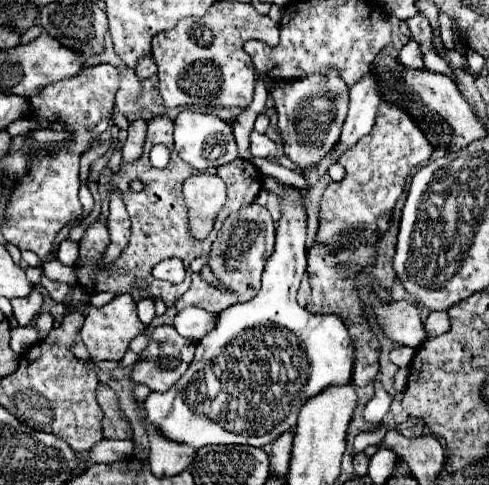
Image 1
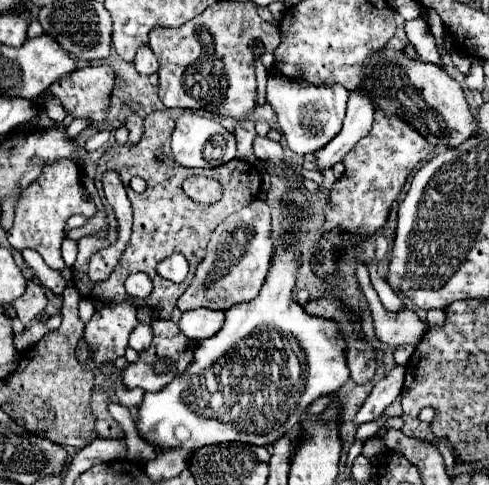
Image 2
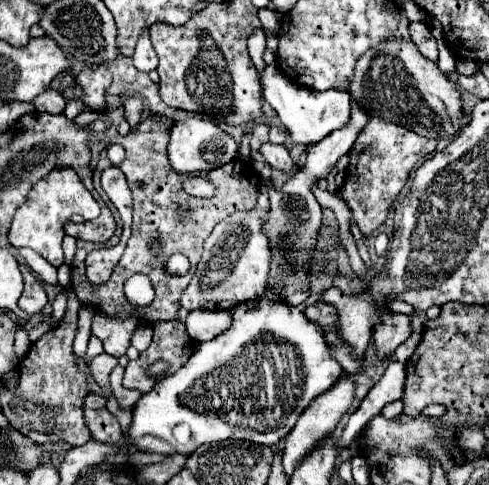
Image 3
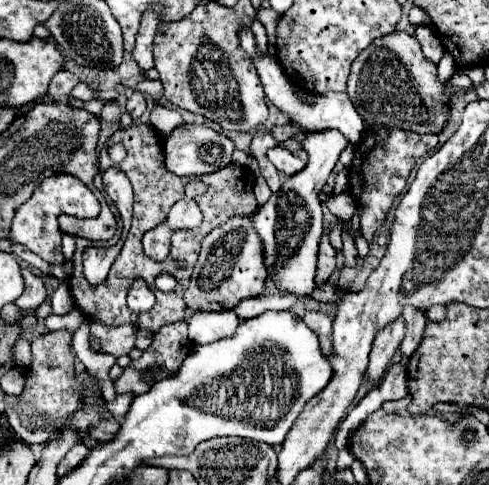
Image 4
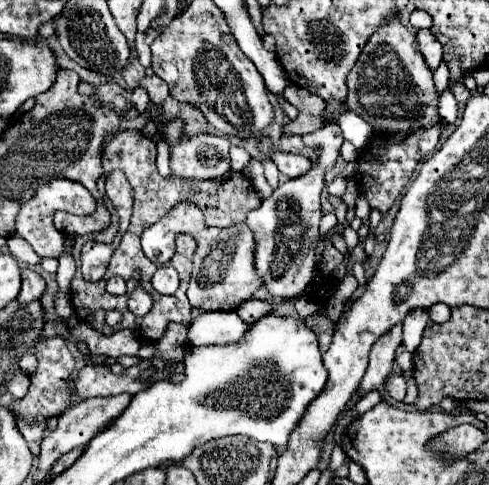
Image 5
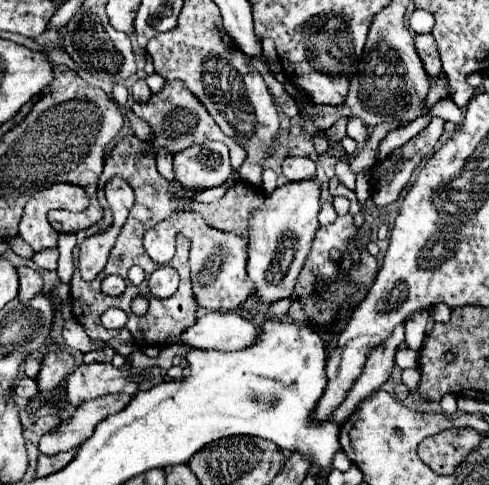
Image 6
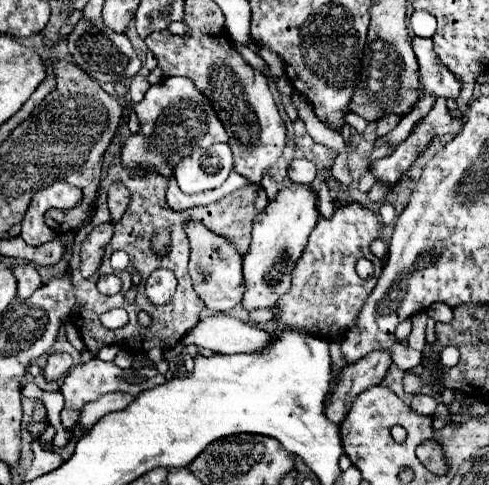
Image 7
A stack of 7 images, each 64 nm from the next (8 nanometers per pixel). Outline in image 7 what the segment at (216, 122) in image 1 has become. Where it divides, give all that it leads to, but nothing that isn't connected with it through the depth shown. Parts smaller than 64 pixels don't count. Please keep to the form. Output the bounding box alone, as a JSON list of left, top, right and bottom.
[174,144,233,194]

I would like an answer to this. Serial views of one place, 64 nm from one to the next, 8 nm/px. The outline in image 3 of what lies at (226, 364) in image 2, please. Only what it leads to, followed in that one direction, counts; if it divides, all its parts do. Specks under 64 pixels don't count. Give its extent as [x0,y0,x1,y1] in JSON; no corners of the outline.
[130,280,344,454]

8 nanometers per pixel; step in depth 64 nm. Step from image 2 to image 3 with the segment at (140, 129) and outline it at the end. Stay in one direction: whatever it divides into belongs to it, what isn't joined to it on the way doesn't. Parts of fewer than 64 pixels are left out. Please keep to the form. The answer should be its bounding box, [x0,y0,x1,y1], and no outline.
[124,96,142,130]

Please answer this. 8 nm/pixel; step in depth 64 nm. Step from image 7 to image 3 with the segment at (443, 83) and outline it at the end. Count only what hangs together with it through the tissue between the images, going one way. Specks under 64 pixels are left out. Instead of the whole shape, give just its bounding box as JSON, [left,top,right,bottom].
[408,22,438,62]

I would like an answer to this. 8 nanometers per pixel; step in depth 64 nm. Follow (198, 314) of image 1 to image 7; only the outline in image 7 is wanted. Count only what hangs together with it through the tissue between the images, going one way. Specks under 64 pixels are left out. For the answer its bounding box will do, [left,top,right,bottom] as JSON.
[184,314,272,354]

